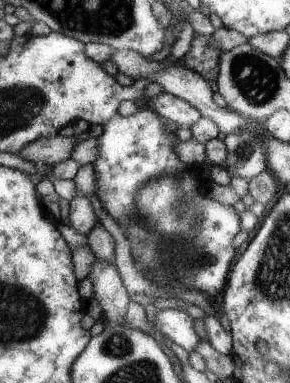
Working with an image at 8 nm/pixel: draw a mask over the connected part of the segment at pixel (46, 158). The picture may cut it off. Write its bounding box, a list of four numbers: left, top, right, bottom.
[17,135,80,166]

